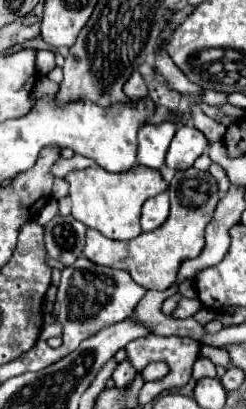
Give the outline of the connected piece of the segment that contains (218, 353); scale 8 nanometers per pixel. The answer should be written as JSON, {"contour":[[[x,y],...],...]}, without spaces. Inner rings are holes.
{"contour":[[[203,346],[199,356],[203,358],[209,358],[215,366],[229,366],[229,354],[223,350],[223,348],[215,348],[215,346]]]}

